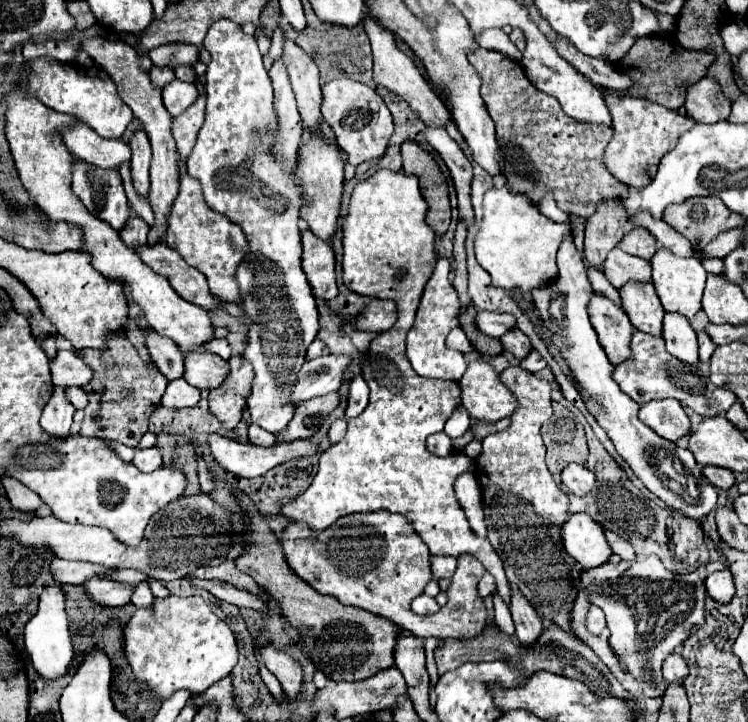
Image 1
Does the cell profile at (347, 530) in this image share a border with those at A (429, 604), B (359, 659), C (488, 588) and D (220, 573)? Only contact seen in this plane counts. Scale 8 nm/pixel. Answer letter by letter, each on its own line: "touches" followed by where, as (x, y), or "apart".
A: touches (413, 610)
B: touches (331, 594)
C: touches (477, 586)
D: apart

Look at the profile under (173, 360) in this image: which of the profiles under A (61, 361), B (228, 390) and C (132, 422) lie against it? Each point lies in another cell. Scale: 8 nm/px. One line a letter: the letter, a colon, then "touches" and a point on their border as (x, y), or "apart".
A: apart
B: apart
C: touches (161, 372)

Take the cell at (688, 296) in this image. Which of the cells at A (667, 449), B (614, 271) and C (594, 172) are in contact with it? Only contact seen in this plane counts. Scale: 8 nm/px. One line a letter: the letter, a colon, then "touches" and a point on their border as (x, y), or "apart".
A: apart
B: touches (651, 270)
C: apart

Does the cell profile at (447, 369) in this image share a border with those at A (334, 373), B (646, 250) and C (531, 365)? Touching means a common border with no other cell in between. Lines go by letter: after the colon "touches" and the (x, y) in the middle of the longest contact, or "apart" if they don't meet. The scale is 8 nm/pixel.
A: apart
B: apart
C: apart

